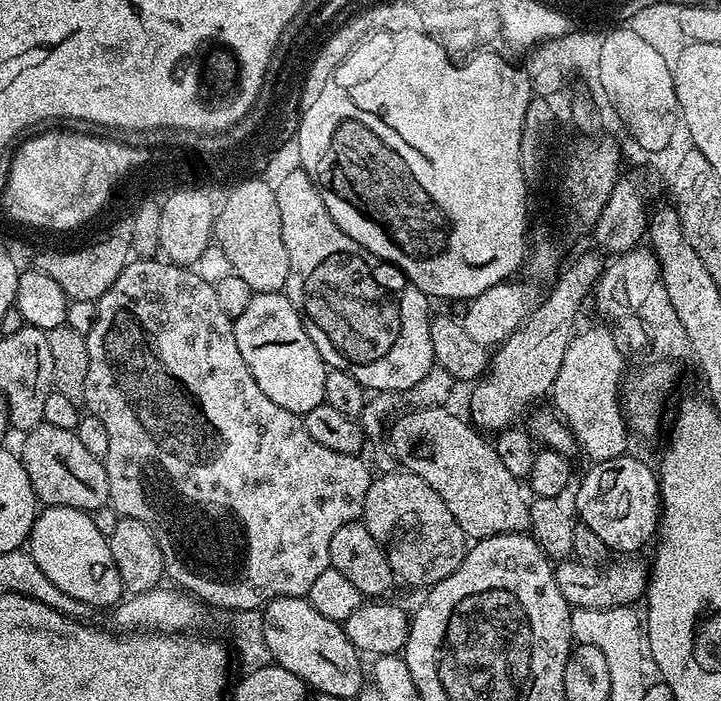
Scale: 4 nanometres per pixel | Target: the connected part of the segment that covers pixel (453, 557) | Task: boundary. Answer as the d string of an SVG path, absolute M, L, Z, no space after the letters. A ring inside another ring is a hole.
M395 470L382 476L377 475L366 492L363 503L362 523L370 534L382 545L387 561L390 562L393 575L410 586L429 588L458 568L468 549L468 538L458 526L454 514L446 507L446 502L422 478L407 470Z

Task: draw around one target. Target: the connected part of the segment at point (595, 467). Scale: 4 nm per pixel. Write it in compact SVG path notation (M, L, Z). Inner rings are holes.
M625 454L598 461L589 468L580 485L579 480L575 485L574 512L579 523L590 526L613 553L636 554L648 539L651 541L657 535L660 527L660 482L653 465L651 468L646 461Z

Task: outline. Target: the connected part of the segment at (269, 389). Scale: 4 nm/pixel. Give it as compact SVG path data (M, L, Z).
M258 292L249 297L248 305L241 310L240 317L235 317L232 329L238 342L238 351L246 366L250 366L250 374L254 374L254 382L258 382L262 394L266 394L270 402L278 402L282 410L297 414L314 410L314 406L324 403L326 378L330 369L324 363L322 354L318 354L314 342L310 342L310 334L306 334L298 310L294 310L290 298L284 292Z

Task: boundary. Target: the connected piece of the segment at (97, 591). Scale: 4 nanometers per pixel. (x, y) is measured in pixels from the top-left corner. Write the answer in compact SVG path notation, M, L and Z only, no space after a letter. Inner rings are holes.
M53 504L41 507L36 513L36 521L28 535L26 551L38 562L42 574L62 590L62 594L70 594L78 602L88 605L89 609L111 609L120 603L126 589L122 578L118 574L118 566L114 566L114 554L110 554L108 537L98 531L94 526L91 515L82 510L74 510L70 506L54 506Z

